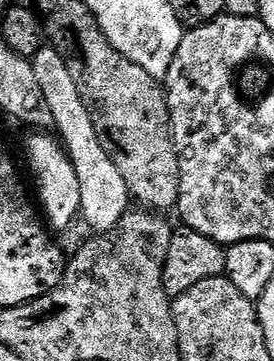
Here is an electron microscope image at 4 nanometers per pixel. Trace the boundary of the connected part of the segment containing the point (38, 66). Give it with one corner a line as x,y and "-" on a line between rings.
44,47
37,55
30,58
33,71
37,75
37,83
41,83
43,102
55,120
53,129
69,159
73,163
73,171
77,171
77,181
81,183
81,221
96,234
108,233
129,211
129,194
125,179
121,179
121,171
117,171
117,163
109,159
105,147
101,147
101,139
97,139
97,131
93,127
91,110
83,101
77,83
73,83
73,75
69,75
69,67
65,67
65,59
57,55
57,51

